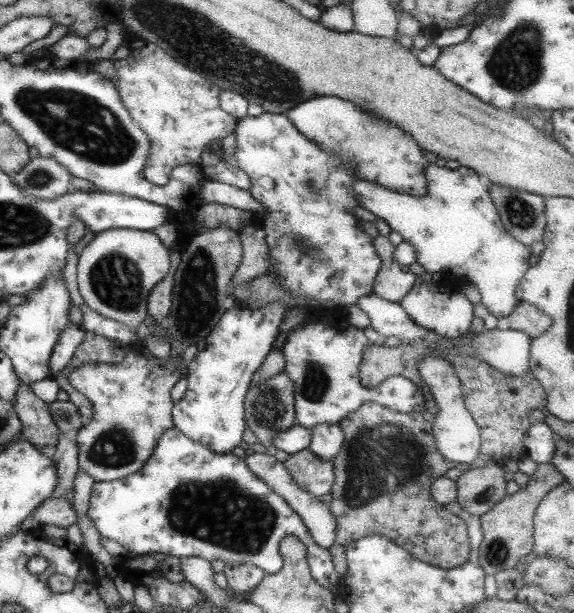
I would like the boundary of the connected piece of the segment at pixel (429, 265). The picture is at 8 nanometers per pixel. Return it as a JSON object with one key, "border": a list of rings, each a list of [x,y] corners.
{"border":[[[427,163],[423,170],[425,176],[425,194],[422,197],[408,194],[398,194],[395,191],[378,187],[376,183],[356,180],[350,186],[350,193],[355,198],[357,206],[368,210],[384,220],[390,230],[394,230],[404,242],[413,246],[414,262],[418,262],[426,272],[449,272],[457,277],[468,277],[481,296],[481,303],[496,319],[508,316],[519,300],[516,298],[516,286],[528,270],[530,250],[520,244],[502,226],[495,206],[491,202],[488,188],[480,182],[478,173],[468,167],[458,165],[455,169],[446,169],[435,163]]]}

